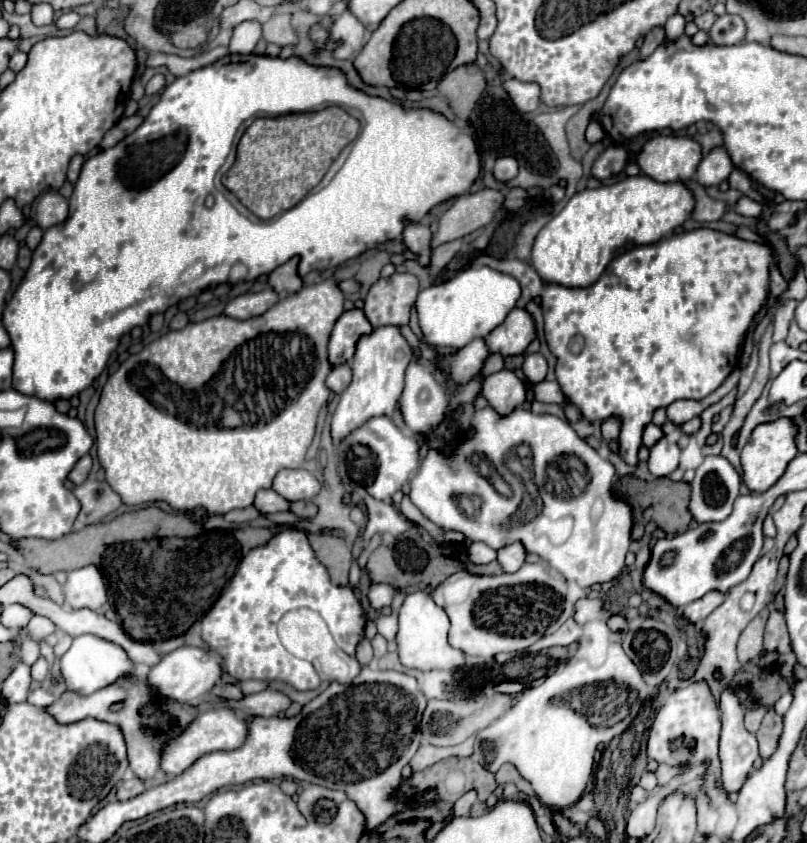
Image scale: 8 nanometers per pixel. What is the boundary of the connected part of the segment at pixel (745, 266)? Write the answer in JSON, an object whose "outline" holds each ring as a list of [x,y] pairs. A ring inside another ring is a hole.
{"outline":[[[694,229],[694,231],[682,231],[682,233],[674,233],[670,237],[664,237],[662,241],[654,243],[654,245],[642,245],[642,247],[632,247],[630,251],[618,255],[606,269],[606,273],[602,273],[602,277],[586,289],[568,289],[562,285],[544,285],[538,279],[538,273],[520,259],[494,259],[492,255],[480,253],[474,259],[474,265],[490,265],[502,273],[510,273],[512,277],[516,277],[522,285],[522,297],[518,307],[522,307],[522,299],[532,299],[532,297],[540,297],[540,307],[544,313],[544,337],[546,343],[552,351],[552,355],[558,359],[556,361],[556,381],[562,387],[564,397],[568,399],[568,403],[576,405],[582,413],[582,417],[588,423],[594,425],[602,425],[606,419],[616,417],[620,419],[620,435],[618,435],[618,455],[628,463],[628,465],[638,465],[638,451],[642,447],[642,433],[644,427],[652,421],[652,415],[656,409],[660,407],[668,407],[670,403],[678,401],[678,399],[704,399],[706,395],[710,395],[712,391],[716,391],[722,381],[726,379],[726,375],[730,375],[730,371],[736,367],[736,357],[740,351],[740,345],[744,341],[744,335],[748,331],[748,325],[752,323],[754,315],[760,311],[760,307],[764,305],[766,297],[768,297],[768,283],[770,283],[770,263],[772,263],[772,249],[754,241],[744,241],[738,239],[734,235],[726,235],[720,231],[712,231],[712,229]],[[576,343],[582,343],[580,349],[576,349]]]}

